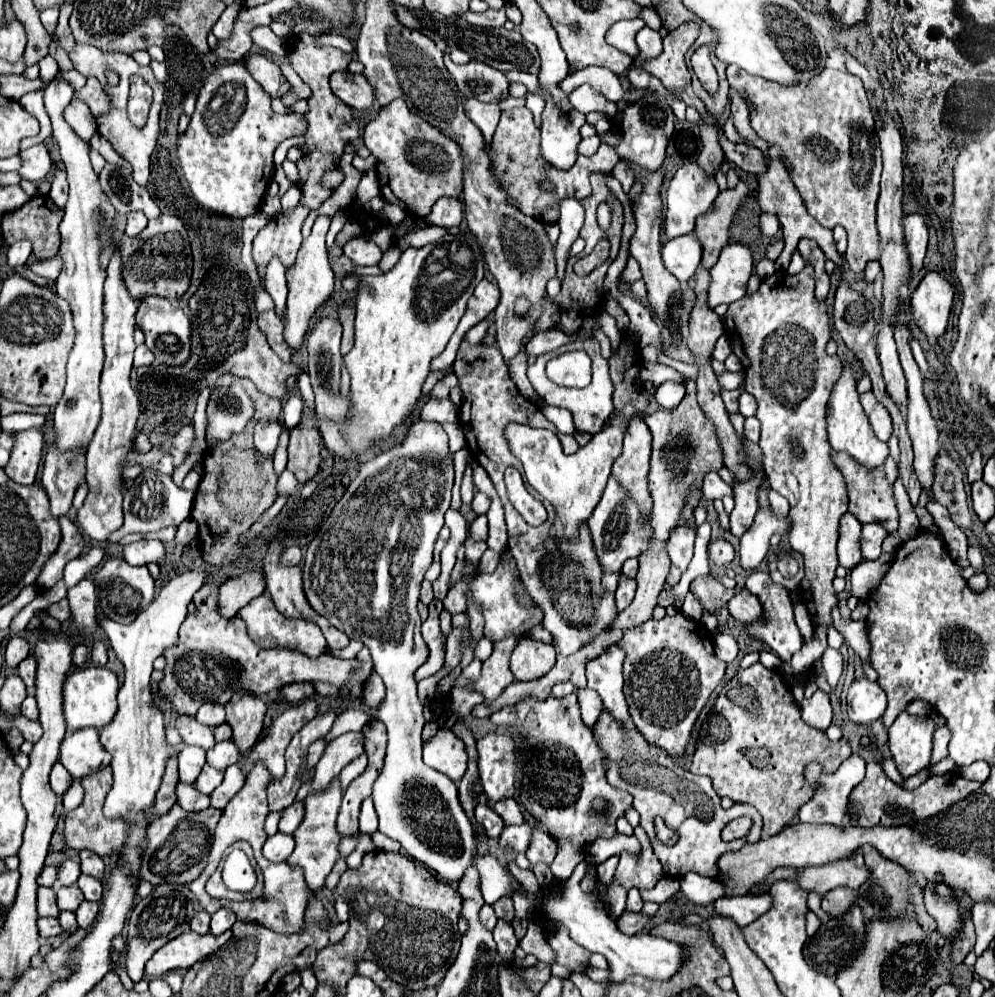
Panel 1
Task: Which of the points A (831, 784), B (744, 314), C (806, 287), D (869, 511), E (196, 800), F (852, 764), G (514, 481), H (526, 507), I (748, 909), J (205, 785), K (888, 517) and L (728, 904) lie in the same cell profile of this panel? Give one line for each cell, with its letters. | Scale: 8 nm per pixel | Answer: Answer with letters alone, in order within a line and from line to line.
A F
B C
D K
E
G H
I L
J

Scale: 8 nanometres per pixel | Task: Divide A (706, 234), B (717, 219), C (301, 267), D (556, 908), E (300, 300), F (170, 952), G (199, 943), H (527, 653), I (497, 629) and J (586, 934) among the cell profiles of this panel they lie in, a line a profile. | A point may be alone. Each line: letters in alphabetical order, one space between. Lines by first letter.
A B
C E
D J
F G
H
I

